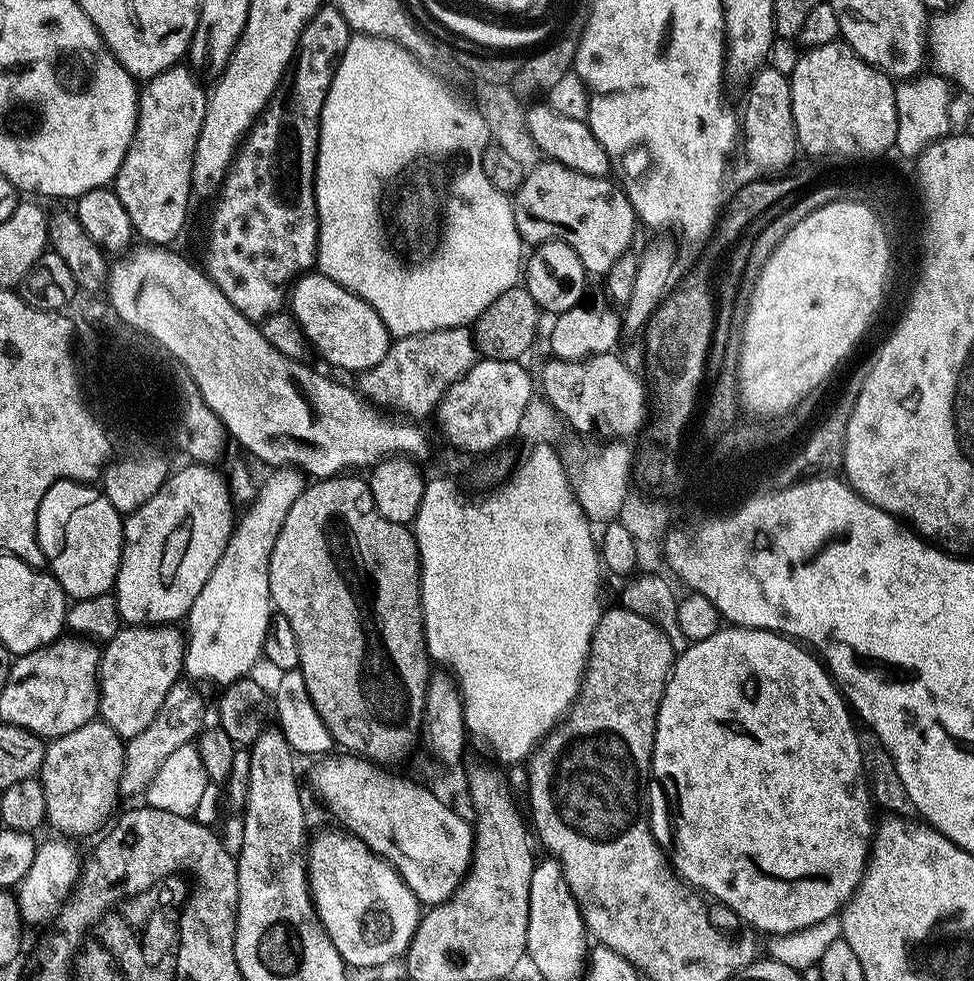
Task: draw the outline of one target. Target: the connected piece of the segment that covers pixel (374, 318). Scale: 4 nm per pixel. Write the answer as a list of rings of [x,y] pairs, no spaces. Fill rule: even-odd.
[[[323,274],[303,275],[290,294],[291,315],[307,339],[336,368],[359,374],[372,368],[386,354],[390,333],[380,315],[361,296],[355,296],[341,284],[335,284]]]

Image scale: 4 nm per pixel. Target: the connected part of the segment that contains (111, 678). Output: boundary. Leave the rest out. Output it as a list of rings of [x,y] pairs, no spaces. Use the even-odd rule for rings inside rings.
[[[124,626],[107,641],[102,648],[100,660],[100,686],[99,715],[105,724],[109,724],[114,731],[125,741],[130,741],[154,722],[156,712],[164,707],[166,698],[173,695],[176,679],[184,672],[184,652],[186,649],[186,636],[176,626]]]

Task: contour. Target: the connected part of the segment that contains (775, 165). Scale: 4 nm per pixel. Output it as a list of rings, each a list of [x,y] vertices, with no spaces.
[[[765,66],[751,81],[752,94],[744,108],[744,152],[748,160],[764,174],[780,174],[796,160],[798,141],[792,109],[792,81],[776,68]]]

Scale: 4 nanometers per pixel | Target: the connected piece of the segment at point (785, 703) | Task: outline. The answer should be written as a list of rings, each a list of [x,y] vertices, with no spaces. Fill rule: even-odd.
[[[721,627],[708,638],[689,643],[685,651],[675,657],[656,719],[652,776],[666,791],[676,792],[676,804],[680,807],[680,817],[676,820],[676,856],[674,852],[677,873],[693,888],[721,900],[746,923],[767,934],[802,930],[806,926],[814,926],[814,922],[822,922],[822,918],[837,915],[860,885],[874,835],[873,817],[864,796],[868,786],[858,728],[852,725],[853,713],[827,667],[811,654],[795,639],[766,628]]]

